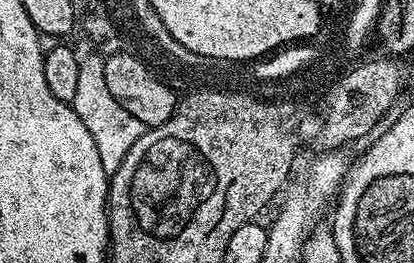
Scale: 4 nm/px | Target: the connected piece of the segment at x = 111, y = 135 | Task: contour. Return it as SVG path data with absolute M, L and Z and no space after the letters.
M97 53L89 54L91 55L81 59L79 82L71 106L79 121L87 125L87 133L91 133L92 139L95 140L95 149L99 149L99 161L103 161L103 169L112 173L119 169L131 145L139 141L139 137L147 128L139 121L139 117L131 117L131 113L127 113L127 109L123 109L123 105L115 101L111 89L107 89L105 59L101 55L93 55Z

